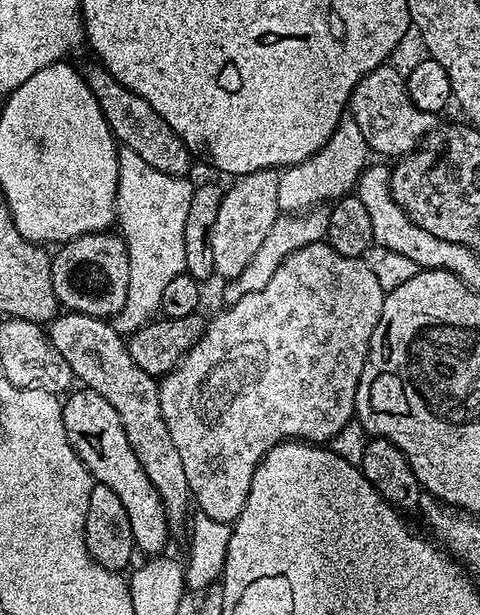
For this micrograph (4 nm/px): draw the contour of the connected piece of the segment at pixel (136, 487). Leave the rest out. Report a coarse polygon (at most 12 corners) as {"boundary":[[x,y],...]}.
{"boundary":[[85,387],[66,438],[126,506],[137,549],[167,549],[168,515],[114,406]]}

